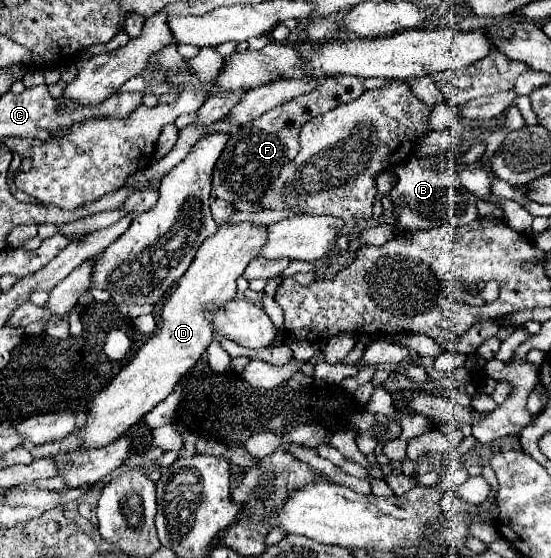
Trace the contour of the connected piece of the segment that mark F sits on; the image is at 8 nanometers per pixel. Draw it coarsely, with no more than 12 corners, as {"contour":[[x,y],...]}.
{"contour":[[329,77],[227,141],[211,197],[255,203],[299,153],[305,121],[355,101]]}

